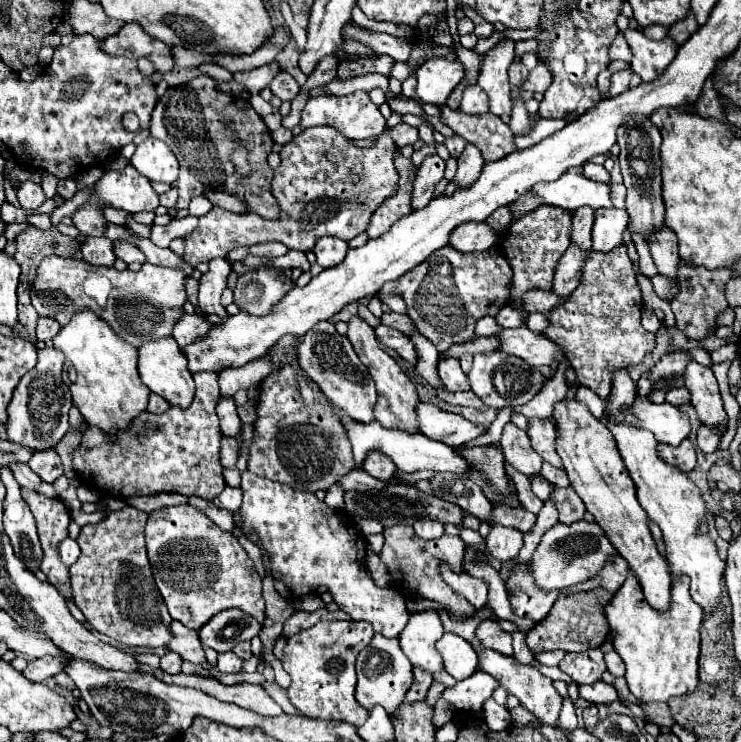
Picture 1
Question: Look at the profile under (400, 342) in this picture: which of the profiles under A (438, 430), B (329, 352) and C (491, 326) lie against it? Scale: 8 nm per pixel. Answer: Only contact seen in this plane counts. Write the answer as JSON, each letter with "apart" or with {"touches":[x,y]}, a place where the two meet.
{"A":"apart","B":"apart","C":"apart"}

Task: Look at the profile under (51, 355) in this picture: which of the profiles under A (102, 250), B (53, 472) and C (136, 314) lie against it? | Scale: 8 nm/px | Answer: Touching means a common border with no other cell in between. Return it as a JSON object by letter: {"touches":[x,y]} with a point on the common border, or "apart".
{"A":"apart","B":{"touches":[43,450]},"C":"apart"}

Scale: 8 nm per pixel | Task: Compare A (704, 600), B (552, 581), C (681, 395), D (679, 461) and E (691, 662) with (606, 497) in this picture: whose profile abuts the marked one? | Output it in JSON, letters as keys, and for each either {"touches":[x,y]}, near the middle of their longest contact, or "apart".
{"A":{"touches":[626,468]},"B":{"touches":[606,536]},"C":"apart","D":"apart","E":{"touches":[647,601]}}

